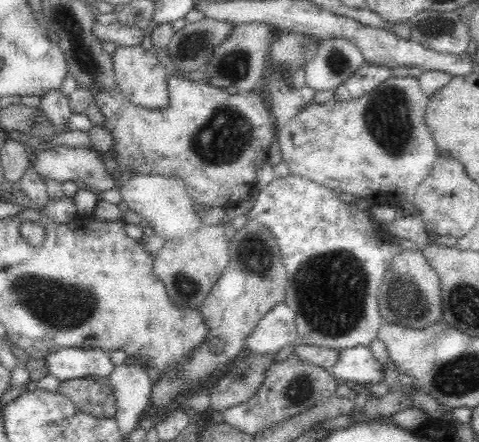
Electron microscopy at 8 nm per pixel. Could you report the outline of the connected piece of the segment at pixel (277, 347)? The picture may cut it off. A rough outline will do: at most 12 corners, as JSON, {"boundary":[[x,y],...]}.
{"boundary":[[286,301],[272,308],[246,338],[244,350],[277,353],[300,344]]}

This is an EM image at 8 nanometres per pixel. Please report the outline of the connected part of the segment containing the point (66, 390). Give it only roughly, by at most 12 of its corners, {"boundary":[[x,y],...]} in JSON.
{"boundary":[[108,377],[61,382],[58,390],[78,410],[113,417]]}

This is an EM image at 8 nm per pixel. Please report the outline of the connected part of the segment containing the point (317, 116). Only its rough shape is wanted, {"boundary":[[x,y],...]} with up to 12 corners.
{"boundary":[[419,79],[310,101],[276,134],[289,172],[412,203],[436,160]]}

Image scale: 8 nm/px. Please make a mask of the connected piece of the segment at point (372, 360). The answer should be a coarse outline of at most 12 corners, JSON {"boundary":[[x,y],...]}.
{"boundary":[[369,346],[341,349],[332,374],[358,384],[384,381]]}

